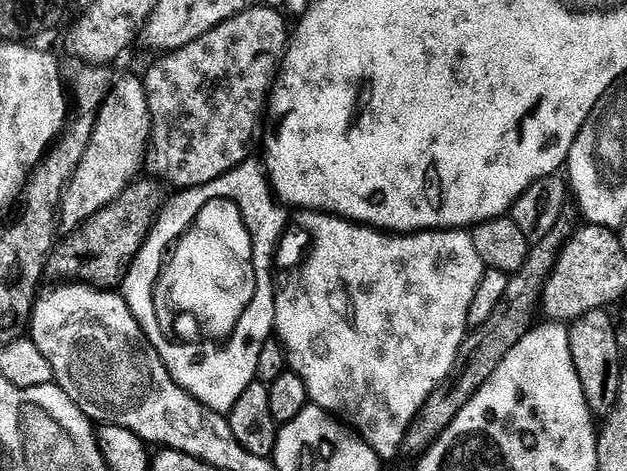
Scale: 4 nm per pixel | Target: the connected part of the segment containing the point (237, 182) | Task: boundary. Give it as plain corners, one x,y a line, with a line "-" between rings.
238,166
223,177
209,182
207,186
184,188
174,195
176,196
170,200
168,198
164,202
161,211
158,212
157,220
149,231
147,242
141,247
140,253
133,259
133,263
129,267
129,271
122,283
122,294
133,312
142,308
142,298
150,298
155,292
155,286
162,278
165,266
164,257
168,254
169,246
176,244
179,238
191,228
198,217
198,213
206,207
207,203
219,198
230,199
237,203
241,213
245,212
245,207
241,207
243,205
243,195
245,195
243,193
243,169
241,166

